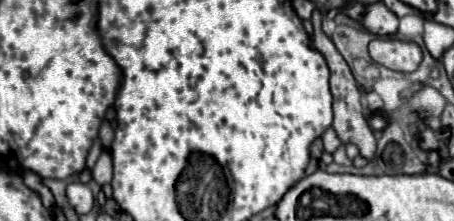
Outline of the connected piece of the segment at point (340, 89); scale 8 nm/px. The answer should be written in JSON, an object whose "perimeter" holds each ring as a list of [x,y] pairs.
{"perimeter":[[[315,22],[313,26],[313,46],[325,56],[327,60],[327,66],[331,70],[331,94],[333,94],[333,128],[339,136],[341,142],[353,142],[359,146],[361,150],[361,156],[365,156],[367,160],[371,160],[375,156],[375,148],[377,148],[377,140],[373,136],[373,130],[369,128],[369,122],[365,120],[365,114],[363,114],[363,104],[361,104],[361,90],[347,66],[347,62],[343,60],[343,56],[339,54],[339,50],[335,48],[335,44],[323,34],[321,26]]]}

